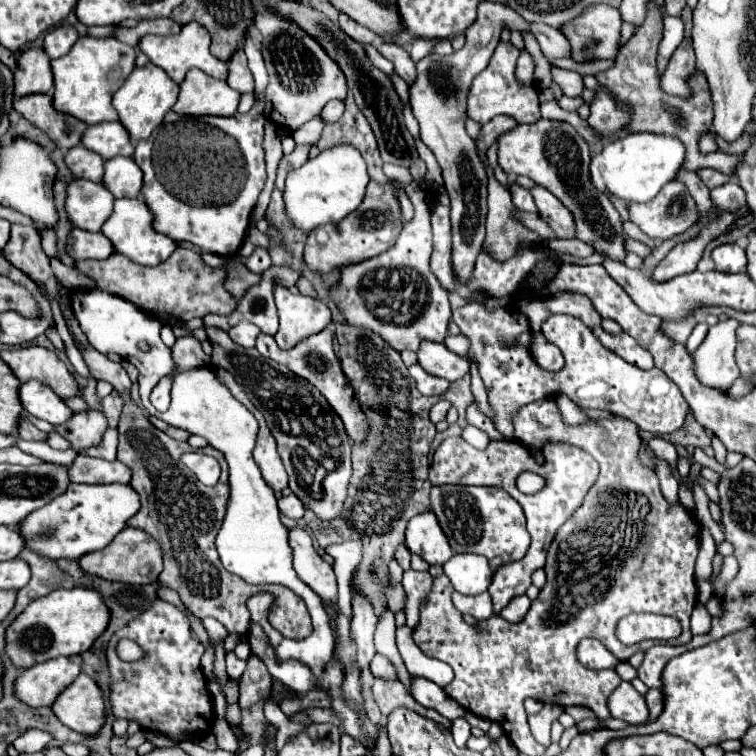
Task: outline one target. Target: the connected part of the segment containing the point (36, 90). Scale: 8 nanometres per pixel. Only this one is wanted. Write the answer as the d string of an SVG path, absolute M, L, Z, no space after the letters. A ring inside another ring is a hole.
M28 48L20 54L14 70L14 96L48 94L52 90L50 58L42 48Z

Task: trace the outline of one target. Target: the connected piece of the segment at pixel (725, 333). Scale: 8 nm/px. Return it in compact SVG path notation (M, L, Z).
M730 318L710 326L708 336L692 354L694 374L700 384L726 392L740 376L734 362L734 340L740 322Z

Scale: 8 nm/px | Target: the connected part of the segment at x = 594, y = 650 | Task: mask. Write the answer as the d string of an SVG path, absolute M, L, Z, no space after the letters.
M586 638L578 644L578 660L586 666L586 668L594 668L594 670L602 670L602 668L614 668L616 666L616 658L604 648L604 644L600 644L594 638Z

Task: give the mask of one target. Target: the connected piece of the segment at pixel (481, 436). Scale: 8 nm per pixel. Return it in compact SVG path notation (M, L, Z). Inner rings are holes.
M466 426L466 428L464 428L464 432L462 432L462 438L464 438L466 442L470 442L472 446L480 448L480 450L488 446L488 436L486 436L484 432L480 432L478 428L472 428L472 426Z

